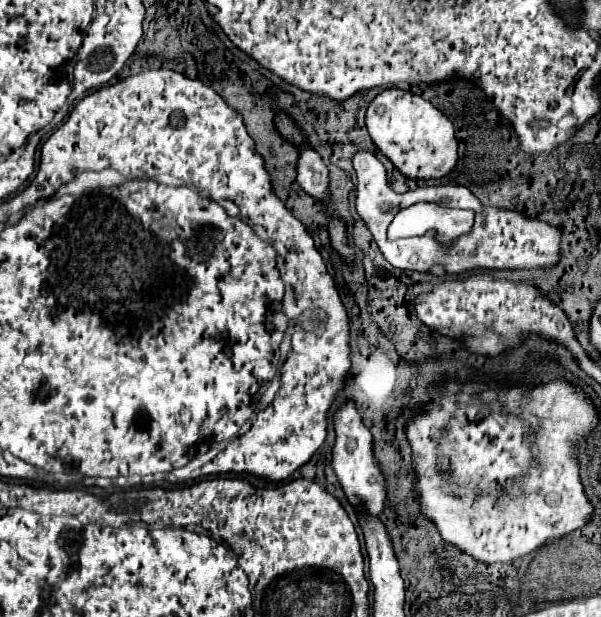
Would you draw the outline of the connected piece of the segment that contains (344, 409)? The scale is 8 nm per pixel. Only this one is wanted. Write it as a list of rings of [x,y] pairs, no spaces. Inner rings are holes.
[[[346,400],[334,412],[334,432],[336,432],[336,442],[332,448],[332,468],[338,476],[350,504],[358,506],[360,502],[364,502],[366,510],[370,514],[380,516],[382,506],[384,506],[384,498],[386,498],[384,476],[372,458],[372,434],[362,424],[362,418],[356,410],[356,404],[352,404],[352,400]]]

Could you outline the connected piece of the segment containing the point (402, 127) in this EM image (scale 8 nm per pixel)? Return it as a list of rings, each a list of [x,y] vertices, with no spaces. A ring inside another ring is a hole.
[[[390,88],[378,94],[366,110],[366,128],[374,144],[412,180],[442,178],[458,160],[458,142],[454,138],[452,122],[438,108],[412,92]]]

